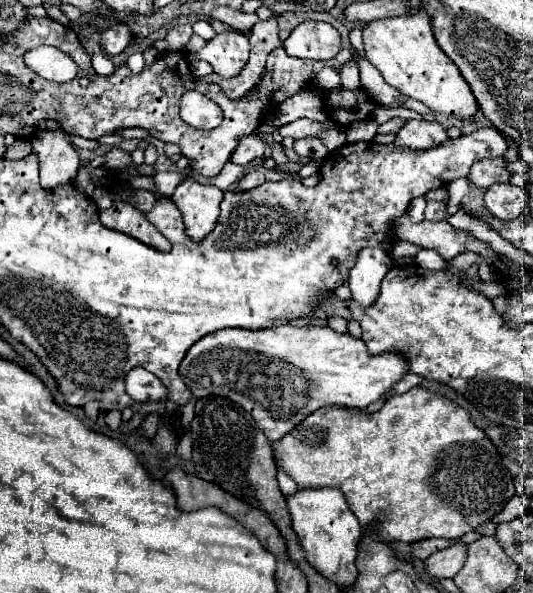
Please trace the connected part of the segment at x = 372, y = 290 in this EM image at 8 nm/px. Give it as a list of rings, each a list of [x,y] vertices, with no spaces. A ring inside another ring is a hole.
[[[364,248],[358,254],[356,266],[350,270],[348,286],[352,290],[352,298],[362,308],[368,308],[372,306],[372,302],[376,302],[380,294],[380,282],[390,268],[392,260],[380,248]]]

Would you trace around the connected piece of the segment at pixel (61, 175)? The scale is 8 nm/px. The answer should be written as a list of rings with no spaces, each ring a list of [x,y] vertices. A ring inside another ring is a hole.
[[[64,130],[40,132],[32,140],[32,152],[40,162],[40,186],[44,190],[54,190],[56,186],[74,182],[80,158],[68,142]]]

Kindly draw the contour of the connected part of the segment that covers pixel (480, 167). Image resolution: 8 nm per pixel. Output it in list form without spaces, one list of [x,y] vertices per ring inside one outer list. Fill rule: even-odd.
[[[504,158],[478,160],[472,164],[468,180],[478,188],[490,188],[492,184],[498,184],[498,182],[510,182],[512,174],[506,168],[506,164],[508,162]]]

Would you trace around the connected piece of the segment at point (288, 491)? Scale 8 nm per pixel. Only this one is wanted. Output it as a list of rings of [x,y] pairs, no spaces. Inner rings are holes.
[[[282,470],[278,472],[278,484],[280,484],[280,492],[282,492],[286,498],[296,492],[296,482],[292,482],[292,478],[288,478],[288,476],[284,476]]]

